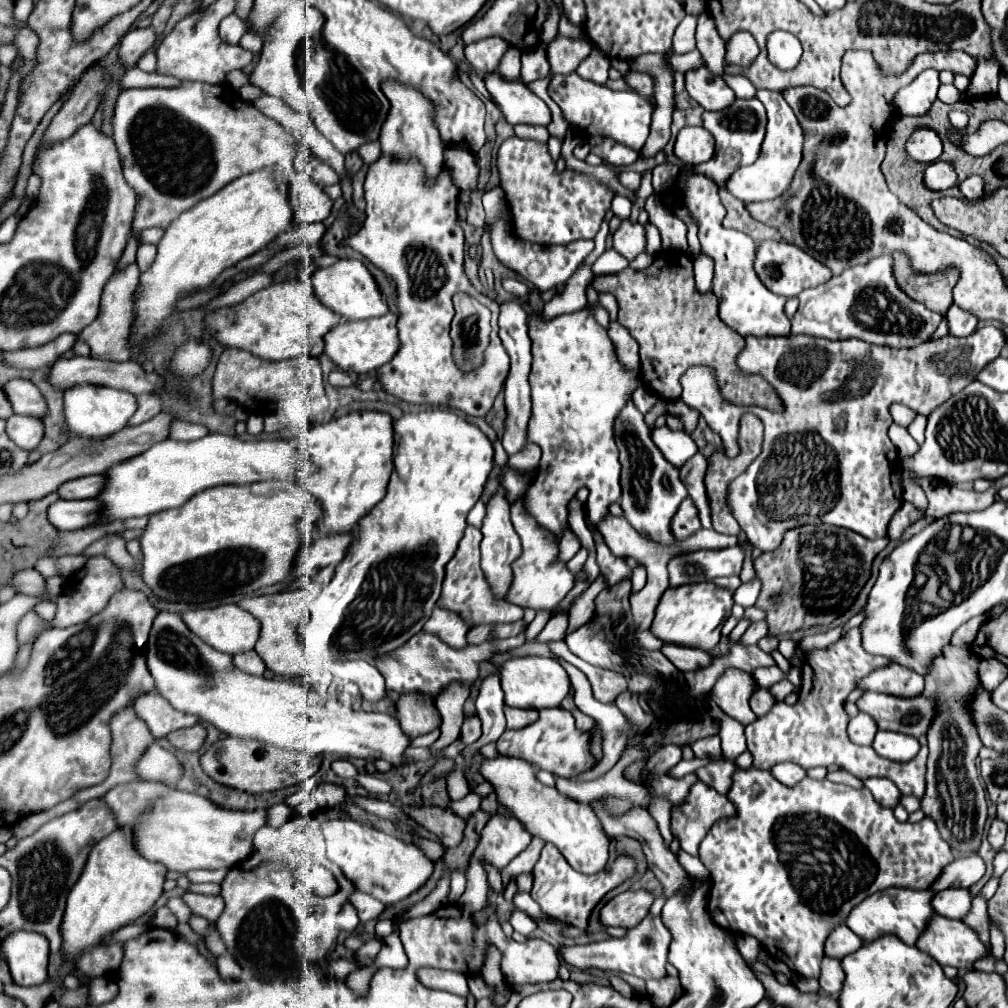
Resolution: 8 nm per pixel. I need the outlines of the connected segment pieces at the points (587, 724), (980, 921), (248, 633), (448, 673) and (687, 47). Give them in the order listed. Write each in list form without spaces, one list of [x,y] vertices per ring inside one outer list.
[[[574,710],[572,714],[574,714],[574,718],[576,718],[576,726],[578,726],[582,732],[592,732],[592,728],[594,728],[594,724],[596,724],[596,720],[594,720],[592,716],[588,716],[588,714],[580,712],[580,710]]]
[[[980,892],[972,899],[972,908],[964,917],[963,921],[973,928],[980,940],[990,947],[989,916],[987,912],[987,901],[982,898]]]
[[[224,604],[224,606],[216,606],[216,608],[206,608],[206,610],[184,612],[182,620],[208,646],[216,648],[218,652],[226,652],[226,654],[250,652],[250,650],[254,650],[254,646],[256,646],[256,642],[260,638],[260,622],[256,618],[252,618],[248,612],[244,612],[240,606],[236,606],[236,604]]]
[[[418,632],[416,636],[412,636],[412,640],[400,646],[396,652],[390,652],[388,656],[380,656],[376,666],[386,680],[386,688],[392,688],[400,694],[420,690],[424,694],[436,696],[452,680],[474,682],[478,678],[478,662],[490,660],[494,656],[492,648],[494,648],[494,642],[484,642],[480,646],[466,646],[462,650],[454,650],[446,642],[442,642],[436,634]]]
[[[688,14],[678,24],[678,28],[674,32],[674,44],[672,44],[672,50],[674,52],[680,54],[680,52],[690,52],[690,50],[696,48],[696,42],[694,42],[696,22],[698,22],[698,14]]]

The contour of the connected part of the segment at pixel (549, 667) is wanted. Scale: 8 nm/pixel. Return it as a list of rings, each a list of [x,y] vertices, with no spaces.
[[[542,656],[512,658],[502,666],[500,678],[502,678],[504,702],[512,708],[536,708],[536,710],[554,708],[570,692],[570,680],[566,670],[552,658],[542,658]]]

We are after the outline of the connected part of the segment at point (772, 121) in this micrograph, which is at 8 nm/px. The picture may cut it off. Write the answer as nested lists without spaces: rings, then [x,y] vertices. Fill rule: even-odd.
[[[756,90],[756,98],[764,104],[766,112],[768,112],[768,126],[766,126],[766,138],[760,150],[760,158],[744,168],[738,168],[728,180],[726,180],[726,190],[736,196],[742,202],[758,202],[758,200],[772,200],[776,196],[780,196],[780,192],[784,192],[784,188],[788,188],[788,184],[792,182],[794,170],[800,164],[800,156],[802,156],[802,132],[800,132],[800,124],[792,112],[792,108],[786,104],[786,100],[782,98],[780,92],[772,92],[772,90]]]

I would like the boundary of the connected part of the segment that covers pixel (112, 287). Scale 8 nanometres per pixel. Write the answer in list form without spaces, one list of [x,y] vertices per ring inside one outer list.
[[[136,262],[128,264],[122,270],[116,270],[106,282],[102,290],[98,318],[78,334],[78,338],[90,346],[94,358],[104,358],[104,360],[114,360],[114,362],[124,362],[130,358],[130,348],[126,340],[128,340],[128,328],[132,326],[132,306],[134,306],[132,294],[138,282],[140,282],[140,270]]]

